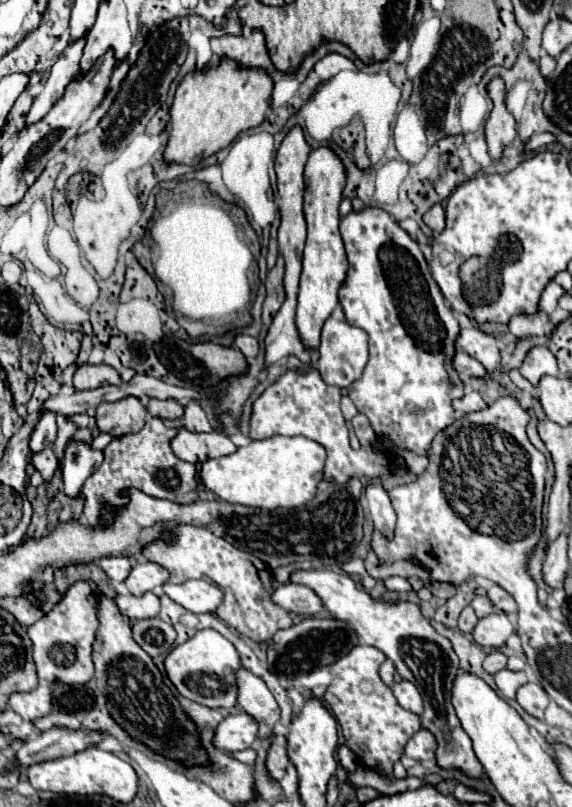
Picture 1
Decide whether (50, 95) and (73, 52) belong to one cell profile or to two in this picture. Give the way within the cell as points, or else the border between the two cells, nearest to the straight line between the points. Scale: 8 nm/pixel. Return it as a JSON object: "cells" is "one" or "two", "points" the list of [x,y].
{"cells":"one","points":[[63,68]]}

